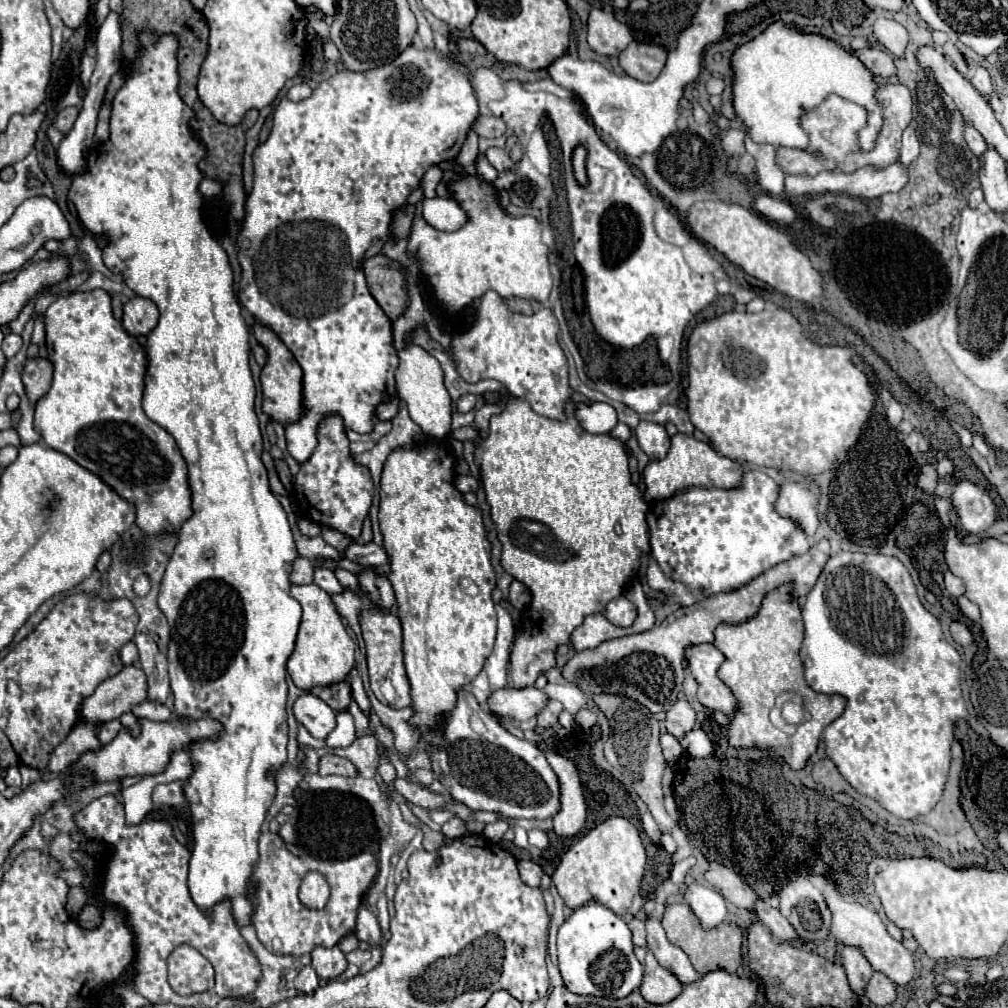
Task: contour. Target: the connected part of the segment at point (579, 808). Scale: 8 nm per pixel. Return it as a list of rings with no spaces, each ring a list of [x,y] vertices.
[[[546,753],[560,781],[560,811],[554,815],[554,831],[560,837],[576,835],[586,821],[586,803],[574,765],[556,753]]]

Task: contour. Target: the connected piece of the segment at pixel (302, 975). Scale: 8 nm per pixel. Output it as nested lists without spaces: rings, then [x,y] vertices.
[[[308,965],[308,967],[304,967],[300,973],[298,973],[298,977],[296,977],[296,989],[300,991],[300,993],[312,993],[316,987],[318,987],[318,975],[316,975],[316,971]]]

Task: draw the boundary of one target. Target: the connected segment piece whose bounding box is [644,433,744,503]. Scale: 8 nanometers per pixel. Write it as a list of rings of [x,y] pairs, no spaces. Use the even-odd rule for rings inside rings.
[[[676,433],[670,437],[670,451],[664,459],[652,461],[644,469],[644,501],[662,501],[670,499],[690,487],[718,487],[718,489],[738,489],[742,485],[742,465],[734,459],[728,459],[720,453],[716,453],[708,443],[694,439],[692,435]]]

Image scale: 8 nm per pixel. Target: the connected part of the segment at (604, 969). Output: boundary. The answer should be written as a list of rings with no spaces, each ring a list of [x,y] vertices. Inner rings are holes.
[[[586,903],[562,923],[558,931],[558,967],[564,985],[576,995],[620,999],[642,983],[644,967],[634,957],[632,933],[622,917],[600,903]]]

